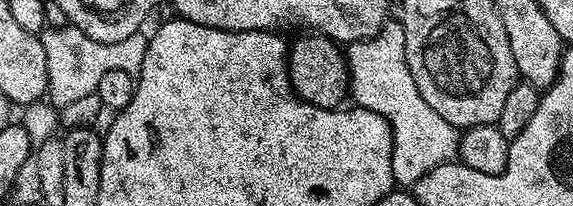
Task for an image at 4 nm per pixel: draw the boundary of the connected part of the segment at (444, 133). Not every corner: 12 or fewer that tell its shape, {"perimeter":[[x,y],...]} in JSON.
{"perimeter":[[406,33],[347,44],[350,99],[392,127],[411,189],[460,153],[461,132],[418,93]]}

